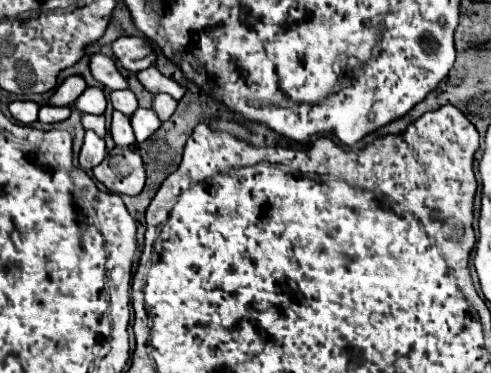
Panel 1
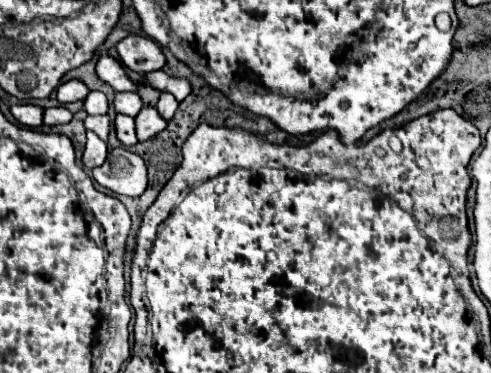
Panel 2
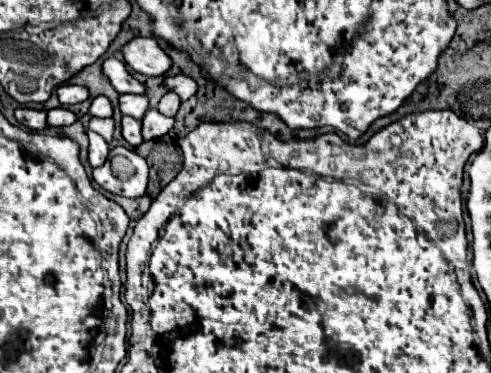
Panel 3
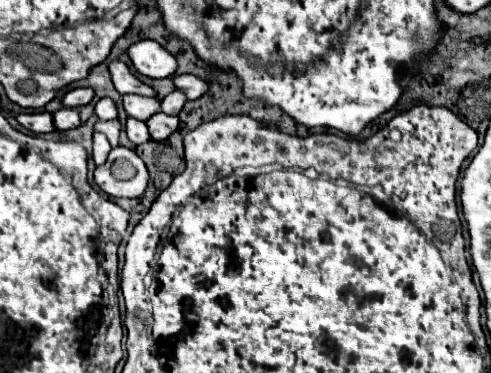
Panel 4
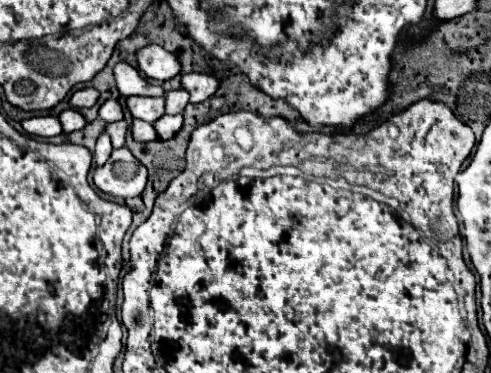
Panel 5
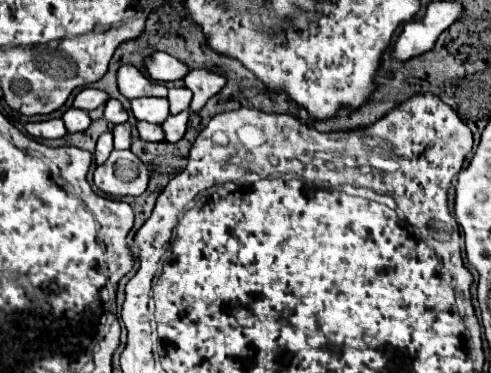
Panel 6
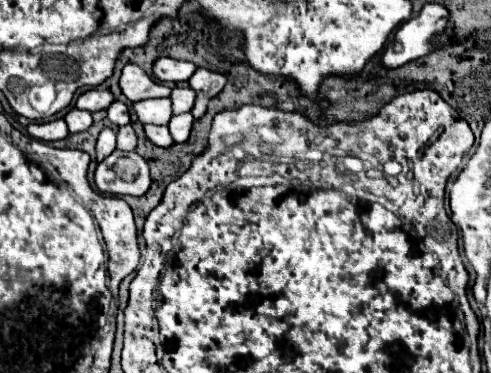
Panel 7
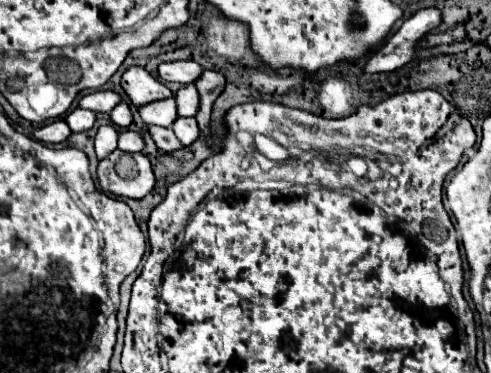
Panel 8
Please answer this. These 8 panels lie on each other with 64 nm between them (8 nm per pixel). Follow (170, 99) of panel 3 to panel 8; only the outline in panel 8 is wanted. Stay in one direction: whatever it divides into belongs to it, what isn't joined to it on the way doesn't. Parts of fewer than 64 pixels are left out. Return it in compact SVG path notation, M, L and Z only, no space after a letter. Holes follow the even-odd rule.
M188 84L176 92L176 104L180 116L196 116L200 106L200 96L194 84Z

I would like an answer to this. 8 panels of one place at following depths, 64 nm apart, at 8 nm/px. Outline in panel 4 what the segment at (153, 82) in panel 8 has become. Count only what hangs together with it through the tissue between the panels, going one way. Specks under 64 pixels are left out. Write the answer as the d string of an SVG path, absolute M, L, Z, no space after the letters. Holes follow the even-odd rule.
M116 60L110 64L110 74L116 90L124 94L140 94L140 96L156 96L156 90L144 84L124 62Z

